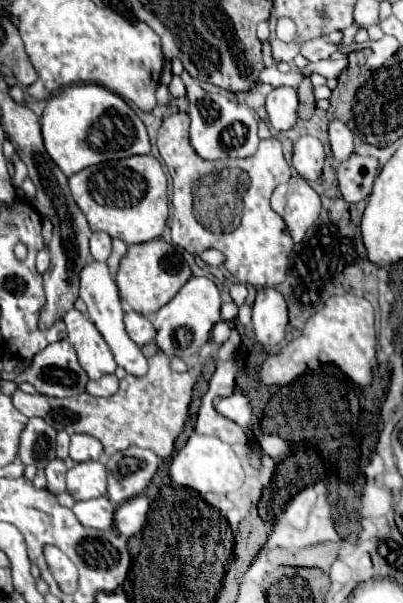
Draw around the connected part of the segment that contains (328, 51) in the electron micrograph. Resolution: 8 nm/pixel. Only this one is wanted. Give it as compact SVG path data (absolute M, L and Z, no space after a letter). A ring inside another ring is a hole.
M311 39L311 41L303 43L303 47L301 47L301 55L303 55L307 61L329 59L336 51L337 45L329 43L327 39Z

